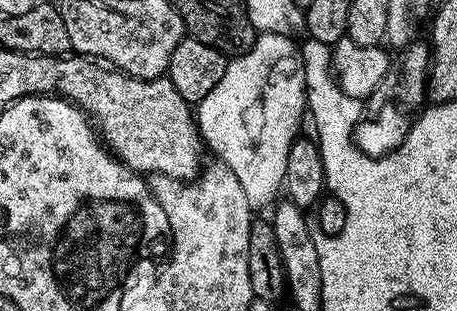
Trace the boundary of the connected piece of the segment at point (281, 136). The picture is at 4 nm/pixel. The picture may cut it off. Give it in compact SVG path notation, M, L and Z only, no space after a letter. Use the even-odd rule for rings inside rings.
M260 33L250 51L229 60L226 75L222 75L218 87L214 87L214 91L210 91L210 95L206 95L206 99L195 106L194 116L200 127L200 140L211 152L212 149L216 152L215 156L222 164L234 171L238 183L242 183L246 203L250 203L253 210L267 210L281 196L286 159L301 132L300 120L303 117L305 120L307 103L306 71L300 45L293 38L277 33Z

